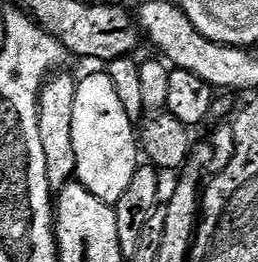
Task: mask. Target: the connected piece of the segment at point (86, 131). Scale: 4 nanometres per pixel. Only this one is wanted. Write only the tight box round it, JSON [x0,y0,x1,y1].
[71,70,139,205]

